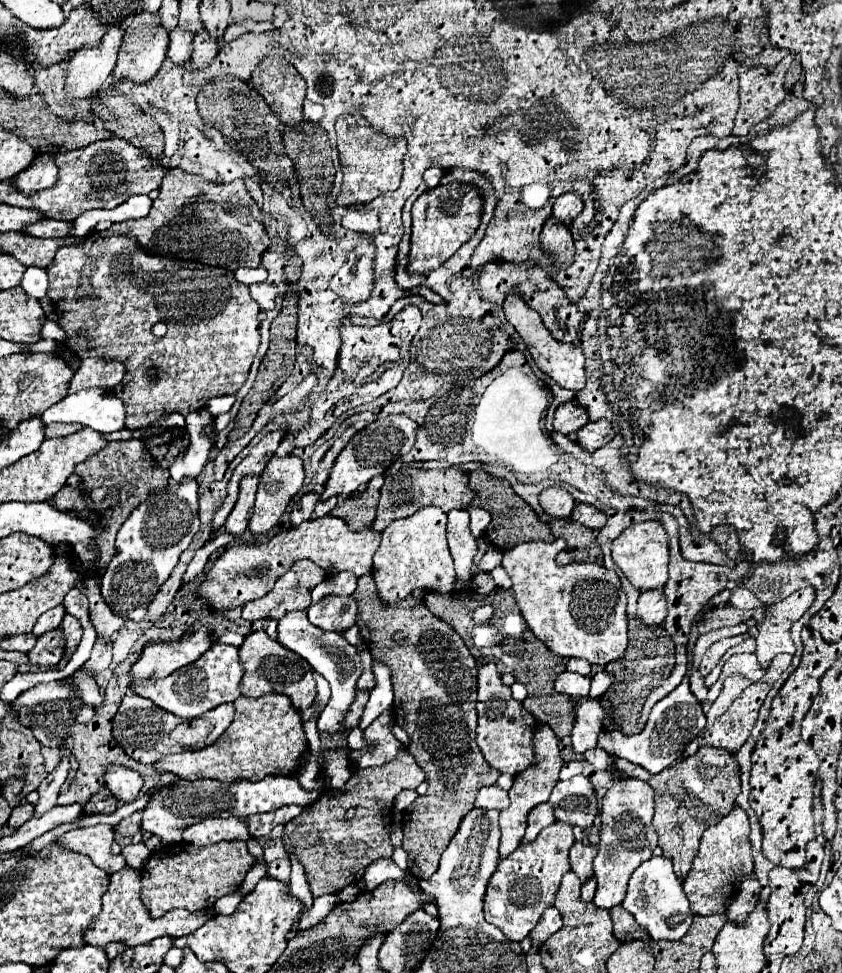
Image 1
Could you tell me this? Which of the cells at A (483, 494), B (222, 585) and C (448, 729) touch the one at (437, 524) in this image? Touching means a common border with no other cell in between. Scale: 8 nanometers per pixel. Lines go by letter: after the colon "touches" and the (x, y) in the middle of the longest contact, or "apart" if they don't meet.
A: apart
B: touches (375, 551)
C: touches (379, 593)

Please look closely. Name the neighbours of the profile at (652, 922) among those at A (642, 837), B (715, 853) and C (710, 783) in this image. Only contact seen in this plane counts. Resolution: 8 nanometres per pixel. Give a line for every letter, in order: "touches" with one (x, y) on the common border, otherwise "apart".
A: touches (631, 875)
B: touches (687, 899)
C: touches (672, 868)

